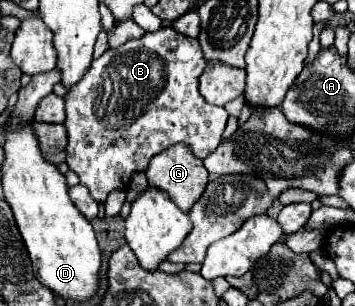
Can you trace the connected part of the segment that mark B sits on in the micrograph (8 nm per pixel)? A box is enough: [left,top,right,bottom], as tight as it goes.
[65,28,227,204]

